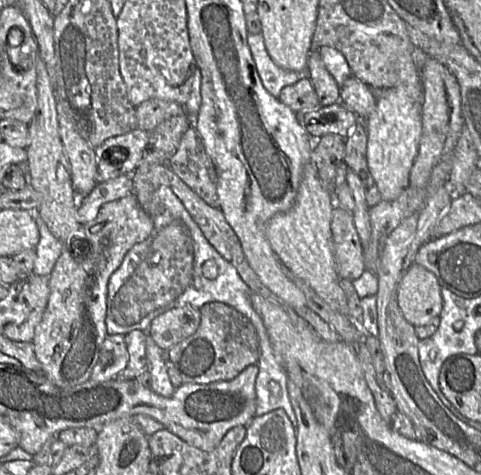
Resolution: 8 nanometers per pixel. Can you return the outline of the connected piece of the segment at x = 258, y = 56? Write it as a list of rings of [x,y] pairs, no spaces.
[[[248,33],[248,45],[262,85],[272,96],[278,98],[284,87],[309,77],[308,68],[302,71],[291,71],[277,66],[266,50],[262,33]]]

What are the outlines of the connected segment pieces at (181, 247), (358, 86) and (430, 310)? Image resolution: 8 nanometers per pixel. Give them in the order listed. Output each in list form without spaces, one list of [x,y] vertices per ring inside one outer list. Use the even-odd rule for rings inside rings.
[[[160,186],[157,194],[164,204],[164,212],[153,217],[151,234],[126,253],[121,265],[109,279],[105,318],[107,334],[126,335],[133,330],[148,331],[155,317],[175,307],[191,305],[200,309],[208,302],[225,303],[246,316],[258,334],[260,357],[255,381],[255,416],[283,409],[296,428],[297,421],[287,389],[288,376],[279,355],[273,350],[262,318],[252,306],[253,292],[236,268],[208,242],[173,191],[167,186]],[[272,380],[280,386],[278,396],[272,395],[268,390],[268,383]]]
[[[351,75],[340,87],[340,102],[364,121],[374,110],[376,97],[369,85]]]
[[[412,263],[397,288],[397,301],[404,318],[417,327],[439,317],[443,308],[441,288],[432,272]]]

